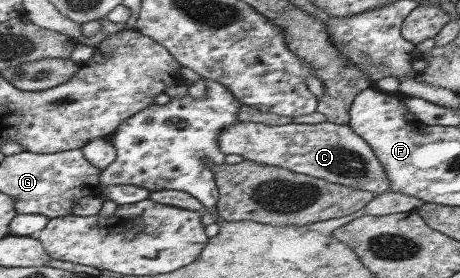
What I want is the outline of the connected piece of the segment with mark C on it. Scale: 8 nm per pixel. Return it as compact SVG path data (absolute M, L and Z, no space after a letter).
M248 121L236 122L219 134L220 150L226 154L237 154L244 159L290 172L332 181L374 195L392 191L383 164L375 156L370 145L360 137L350 124L294 124L269 126Z

